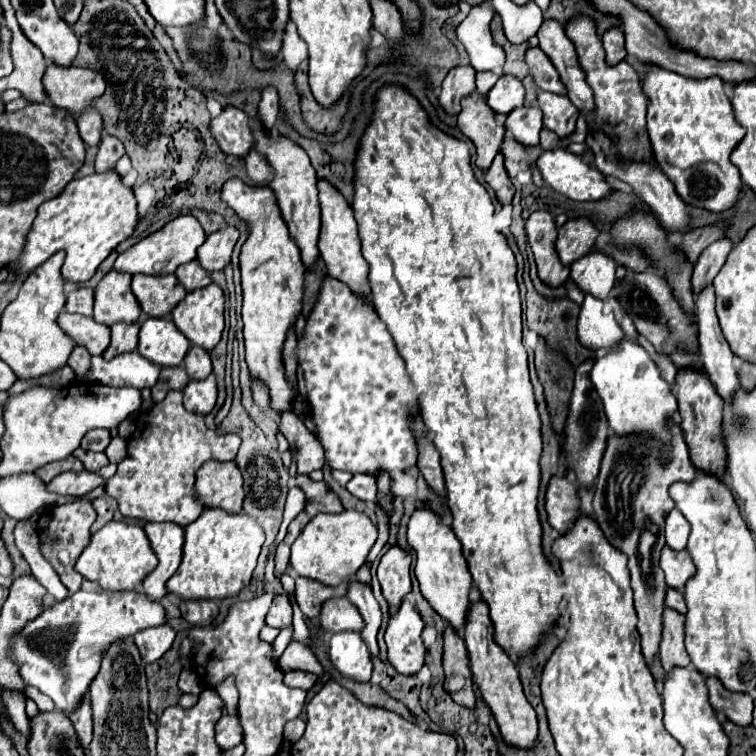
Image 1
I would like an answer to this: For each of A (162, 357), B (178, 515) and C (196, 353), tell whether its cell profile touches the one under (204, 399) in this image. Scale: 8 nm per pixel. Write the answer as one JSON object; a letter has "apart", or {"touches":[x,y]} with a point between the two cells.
{"A":"apart","B":{"touches":[187,409]},"C":{"touches":[202,378]}}

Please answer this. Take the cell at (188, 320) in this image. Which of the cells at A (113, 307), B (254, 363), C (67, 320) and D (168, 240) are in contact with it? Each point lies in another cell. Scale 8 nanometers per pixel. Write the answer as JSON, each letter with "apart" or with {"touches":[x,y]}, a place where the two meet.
{"A":"apart","B":"apart","C":"apart","D":"apart"}

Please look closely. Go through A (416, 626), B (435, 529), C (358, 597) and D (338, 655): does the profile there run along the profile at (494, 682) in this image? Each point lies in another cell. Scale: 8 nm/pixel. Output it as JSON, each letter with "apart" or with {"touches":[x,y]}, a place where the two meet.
{"A":"apart","B":{"touches":[465,617]},"C":"apart","D":"apart"}

